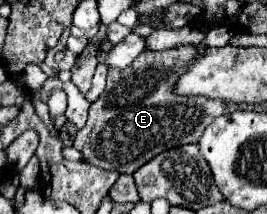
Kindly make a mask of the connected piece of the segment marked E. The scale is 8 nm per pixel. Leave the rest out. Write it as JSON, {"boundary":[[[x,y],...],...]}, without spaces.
{"boundary":[[[177,45],[167,51],[143,51],[133,65],[129,65],[125,71],[109,71],[107,75],[107,87],[105,91],[93,101],[89,107],[89,119],[83,131],[79,131],[73,139],[73,147],[83,153],[85,161],[101,167],[101,169],[113,169],[119,173],[135,173],[141,165],[145,165],[149,159],[159,155],[161,151],[185,145],[185,143],[197,143],[203,129],[217,117],[235,111],[235,103],[227,103],[221,99],[207,99],[207,97],[185,97],[175,93],[175,83],[179,75],[185,73],[185,67],[201,55],[205,55],[207,49],[201,45]]]}

